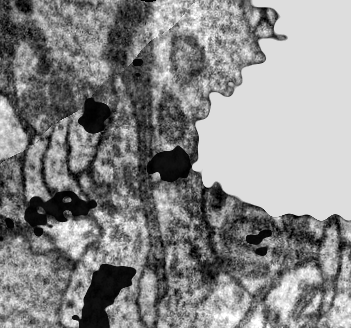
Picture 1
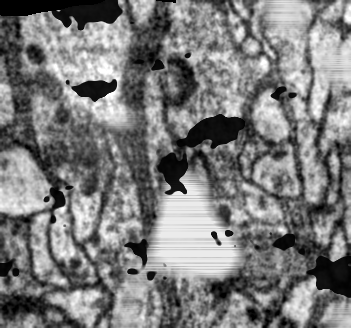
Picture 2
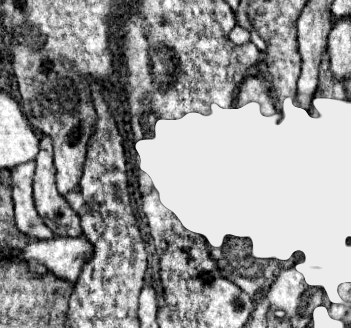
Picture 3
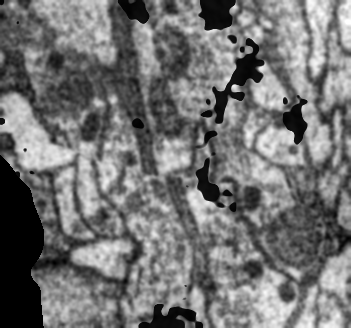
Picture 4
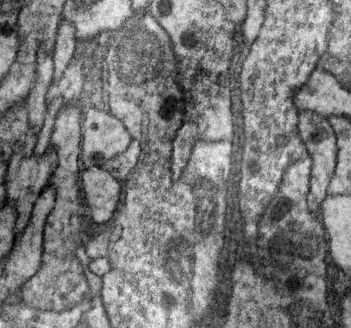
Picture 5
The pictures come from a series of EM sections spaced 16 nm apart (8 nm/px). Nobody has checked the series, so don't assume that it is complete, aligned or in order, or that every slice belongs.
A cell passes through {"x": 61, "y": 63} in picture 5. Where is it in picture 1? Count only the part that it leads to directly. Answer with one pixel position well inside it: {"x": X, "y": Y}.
{"x": 328, "y": 256}

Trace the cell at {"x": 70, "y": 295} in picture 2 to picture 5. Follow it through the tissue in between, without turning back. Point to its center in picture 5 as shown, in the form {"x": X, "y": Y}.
{"x": 322, "y": 93}

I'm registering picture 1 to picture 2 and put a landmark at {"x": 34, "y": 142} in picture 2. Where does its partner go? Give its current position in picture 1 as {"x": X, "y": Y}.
{"x": 12, "y": 90}

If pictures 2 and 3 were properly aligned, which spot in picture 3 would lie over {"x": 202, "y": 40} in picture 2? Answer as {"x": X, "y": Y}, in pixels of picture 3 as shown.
{"x": 191, "y": 29}

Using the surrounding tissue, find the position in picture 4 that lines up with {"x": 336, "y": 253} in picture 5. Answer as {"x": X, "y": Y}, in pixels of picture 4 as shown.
{"x": 23, "y": 102}

